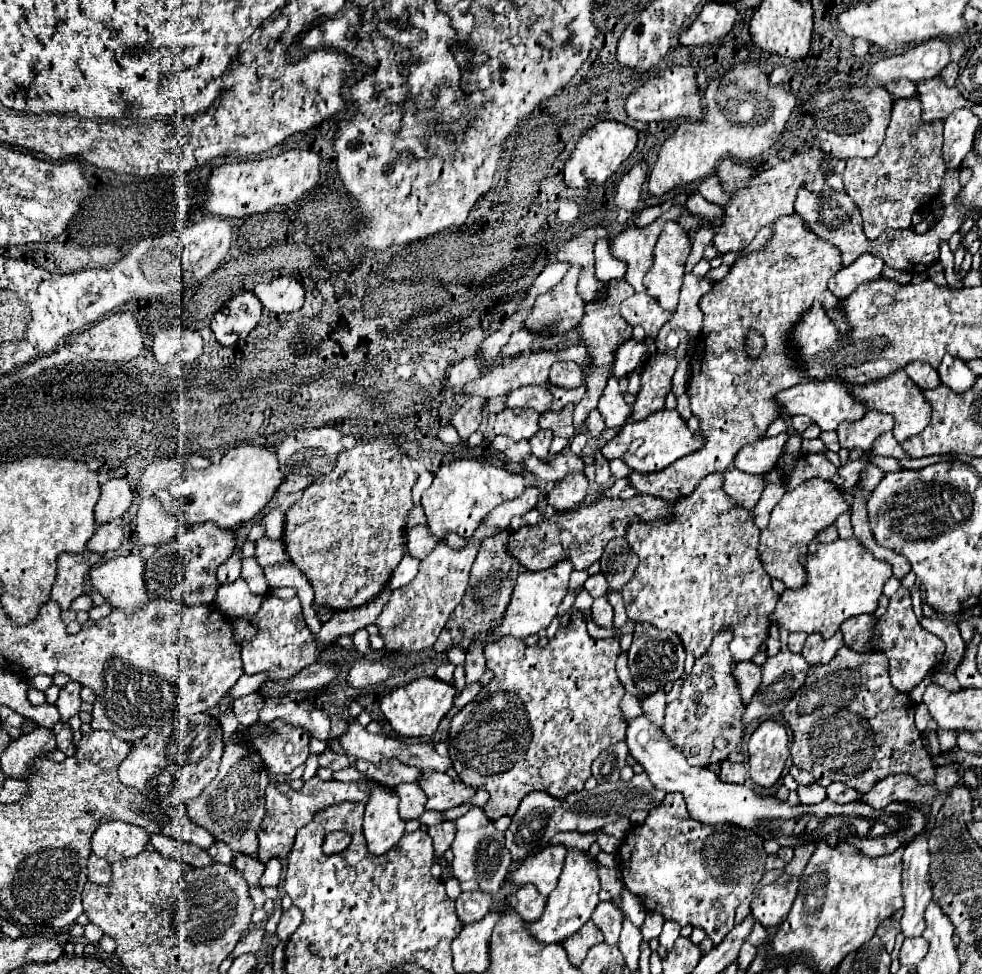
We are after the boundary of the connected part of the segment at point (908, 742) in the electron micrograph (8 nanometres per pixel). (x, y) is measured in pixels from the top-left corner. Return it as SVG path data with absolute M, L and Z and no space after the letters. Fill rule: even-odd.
M843 645L843 647L837 651L837 659L833 659L833 661L827 663L827 665L813 665L813 667L809 669L809 675L807 675L803 687L791 697L791 701L789 701L787 707L783 709L783 717L785 717L785 721L789 723L789 727L791 727L791 731L793 731L791 759L793 759L793 763L795 763L797 767L813 773L815 779L827 777L827 779L831 779L831 781L841 781L841 783L857 789L859 793L867 793L879 779L883 779L883 777L887 777L887 775L891 775L891 773L907 773L907 775L913 775L919 783L925 783L925 785L931 783L931 785L933 785L933 781L935 781L935 763L933 763L931 755L927 753L927 749L925 749L925 745L923 745L923 739L921 739L923 735L921 735L921 731L919 731L919 729L915 727L915 723L913 723L915 703L911 701L911 697L909 697L907 693L901 693L901 691L897 691L897 689L891 685L887 667L889 667L889 665L887 665L887 659L885 659L885 655L883 655L881 651L877 651L877 653L857 653L857 651L849 651L849 647ZM869 755L871 755L871 763L869 763L867 767L861 765L861 761L863 761L863 759L869 759Z

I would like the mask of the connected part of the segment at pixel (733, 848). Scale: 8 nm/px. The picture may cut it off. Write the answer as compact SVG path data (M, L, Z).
M667 793L663 803L649 811L643 825L631 829L631 833L621 841L617 851L619 871L627 889L631 889L647 907L647 911L661 913L665 919L673 919L679 925L693 925L707 933L707 937L717 945L735 925L735 909L753 893L757 883L765 873L767 853L763 851L763 841L759 835L733 825L701 825L689 819L685 801L681 793Z

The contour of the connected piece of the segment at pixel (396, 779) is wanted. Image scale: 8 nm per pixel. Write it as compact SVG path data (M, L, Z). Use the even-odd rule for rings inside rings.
M393 759L393 761L385 761L381 765L373 765L367 761L357 761L355 765L363 775L367 775L369 779L377 779L379 783L387 785L387 787L397 787L401 783L419 783L423 773L415 767L403 765L401 761Z

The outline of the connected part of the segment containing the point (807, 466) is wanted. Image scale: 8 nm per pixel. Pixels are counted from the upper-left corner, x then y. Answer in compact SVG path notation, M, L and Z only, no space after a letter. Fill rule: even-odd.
M817 453L817 455L801 455L799 461L797 461L797 467L793 469L791 477L785 481L785 487L787 491L813 479L813 477L819 477L819 479L825 479L825 481L831 481L833 475L835 475L837 467L823 455L823 453Z

